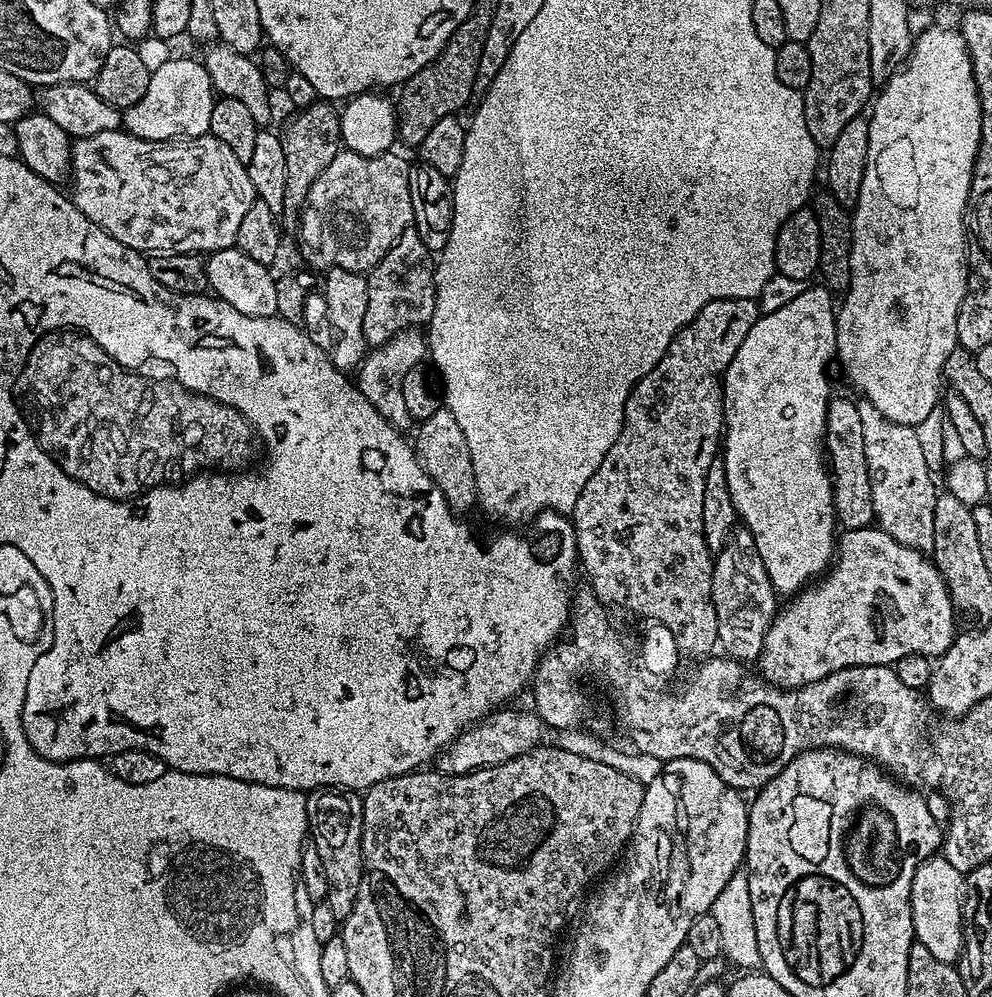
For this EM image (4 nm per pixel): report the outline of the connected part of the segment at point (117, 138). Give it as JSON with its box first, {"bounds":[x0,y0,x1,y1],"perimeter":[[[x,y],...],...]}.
{"bounds":[70,130,258,254],"perimeter":[[[117,130],[115,132],[103,132],[102,134],[94,134],[93,136],[81,136],[72,145],[72,175],[70,177],[71,199],[75,200],[78,210],[82,210],[86,214],[86,218],[90,218],[90,222],[94,222],[102,230],[106,230],[106,234],[110,234],[114,238],[118,238],[118,242],[122,242],[126,247],[133,248],[135,252],[147,254],[154,250],[170,250],[171,252],[195,252],[197,254],[211,254],[222,250],[223,248],[231,248],[238,238],[238,228],[242,226],[242,218],[246,218],[250,206],[258,198],[254,190],[254,182],[250,182],[250,174],[248,173],[245,161],[238,158],[238,154],[234,154],[234,150],[230,150],[230,146],[226,146],[226,142],[218,142],[218,138],[211,134],[206,136],[189,136],[183,140],[143,140],[137,136],[131,136],[126,130]]]}

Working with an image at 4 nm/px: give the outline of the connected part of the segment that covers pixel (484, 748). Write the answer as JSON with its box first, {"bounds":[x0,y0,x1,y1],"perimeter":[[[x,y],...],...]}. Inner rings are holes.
{"bounds":[438,710,546,776],"perimeter":[[[497,710],[490,716],[485,716],[464,729],[438,757],[439,771],[448,776],[458,774],[470,774],[479,768],[498,766],[502,762],[510,762],[522,754],[537,747],[546,733],[546,725],[535,711],[508,712],[509,710]]]}

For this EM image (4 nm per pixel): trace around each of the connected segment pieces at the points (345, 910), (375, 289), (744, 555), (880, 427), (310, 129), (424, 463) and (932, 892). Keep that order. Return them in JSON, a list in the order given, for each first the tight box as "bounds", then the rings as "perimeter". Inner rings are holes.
[{"bounds":[306,788,364,922],"perimeter":[[[314,788],[307,793],[306,818],[310,843],[322,858],[322,870],[326,870],[327,904],[334,918],[342,922],[354,910],[358,898],[358,886],[364,877],[364,855],[362,854],[362,822],[364,801],[359,791],[350,788]]]},{"bounds":[362,227,436,346],"perimeter":[[[416,227],[401,234],[386,258],[367,273],[367,278],[368,301],[362,330],[369,346],[390,342],[399,332],[419,329],[431,320],[436,306],[436,260]]]},{"bounds":[712,542,778,660],"perimeter":[[[728,542],[720,552],[715,553],[712,561],[712,601],[714,602],[714,618],[718,625],[717,645],[736,660],[759,659],[764,647],[765,634],[778,611],[777,593],[772,591],[772,584],[764,569],[764,563],[758,558],[756,549],[751,543],[734,544]]]},{"bounds":[857,399,938,554],"perimeter":[[[861,399],[857,408],[862,417],[862,442],[866,450],[875,523],[902,546],[910,546],[921,554],[931,553],[934,546],[934,502],[938,489],[932,485],[934,472],[927,468],[922,458],[915,427],[890,422],[866,399]]]},{"bounds":[280,102,342,225],"perimeter":[[[328,102],[301,107],[297,111],[300,113],[282,131],[280,141],[282,150],[286,150],[286,194],[282,205],[282,220],[285,225],[295,225],[299,221],[306,196],[310,194],[310,186],[318,182],[318,174],[322,174],[322,170],[326,170],[326,166],[330,166],[330,162],[334,162],[334,158],[342,150],[340,112],[332,108],[335,107]]]},{"bounds":[414,406,477,513],"perimeter":[[[441,406],[437,412],[430,414],[419,425],[414,436],[416,457],[420,459],[420,465],[430,474],[430,478],[442,490],[448,507],[453,513],[468,512],[477,507],[476,483],[474,482],[474,462],[470,462],[470,450],[466,447],[466,437],[458,426],[454,414]]]},{"bounds":[910,854,965,964],"perimeter":[[[943,854],[929,856],[914,870],[914,882],[910,886],[912,935],[915,943],[926,946],[938,962],[956,964],[964,951],[962,893],[965,888],[965,877],[946,862]]]}]

